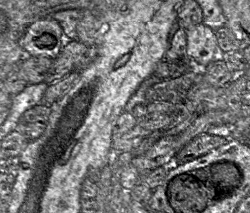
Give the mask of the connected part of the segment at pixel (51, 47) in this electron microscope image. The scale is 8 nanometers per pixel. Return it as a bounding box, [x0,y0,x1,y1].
[20,16,67,59]

